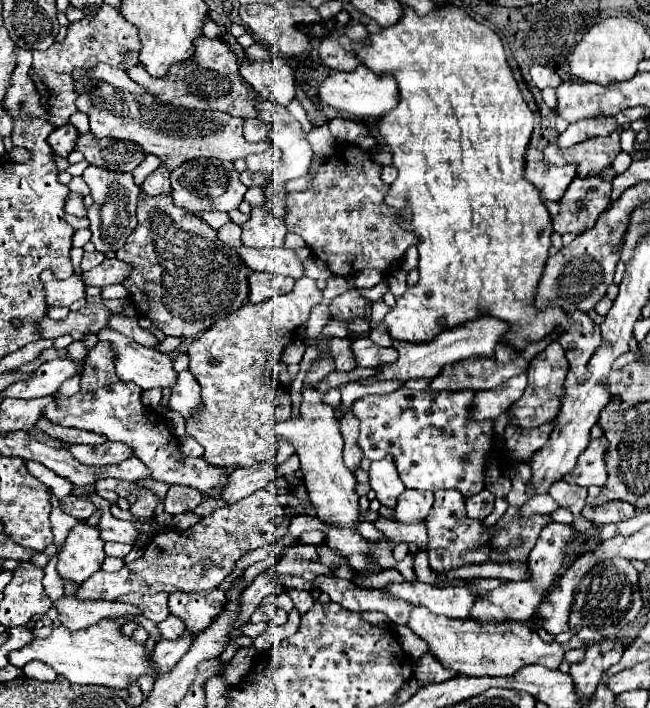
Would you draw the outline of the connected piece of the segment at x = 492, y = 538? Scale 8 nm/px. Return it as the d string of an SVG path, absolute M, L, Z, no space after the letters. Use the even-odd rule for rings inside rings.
M458 489L434 491L434 505L426 521L430 569L440 575L442 571L450 573L464 563L526 563L532 545L536 545L540 531L548 523L552 523L552 515L524 517L518 505L510 505L496 525L484 527L482 521L474 521L466 515L466 499ZM460 551L466 551L468 555L462 557Z

